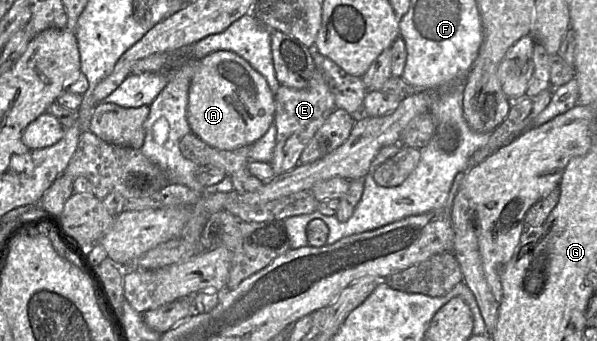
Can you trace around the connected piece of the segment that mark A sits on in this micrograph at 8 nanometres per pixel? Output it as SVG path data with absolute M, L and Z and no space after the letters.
M217 51L199 61L188 91L187 121L191 132L219 150L251 146L274 123L275 95L266 79L231 51Z

